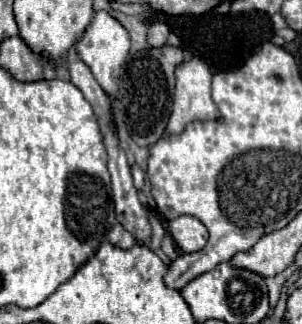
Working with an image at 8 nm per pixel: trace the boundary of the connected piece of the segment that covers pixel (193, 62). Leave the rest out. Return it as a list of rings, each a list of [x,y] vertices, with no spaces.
[[[192,56],[176,68],[174,110],[168,120],[168,132],[178,134],[192,120],[218,118],[218,108],[210,98],[212,72],[200,56]]]

